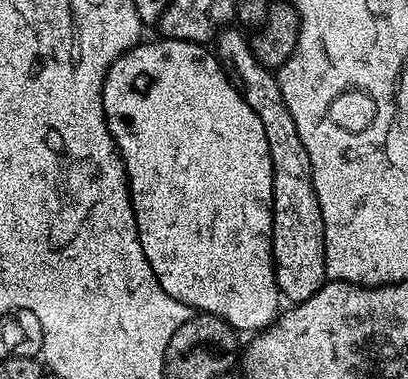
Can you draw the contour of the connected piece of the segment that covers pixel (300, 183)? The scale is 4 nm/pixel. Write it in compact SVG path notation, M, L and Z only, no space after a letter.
M230 29L217 31L216 57L230 81L239 87L248 108L256 112L263 125L272 170L270 253L274 261L274 279L278 282L279 295L285 301L287 298L287 303L297 304L312 297L327 281L326 244L322 240L322 217L310 179L310 161L296 132L292 112L288 112L284 104L277 77L258 63L256 56L250 51L247 35L242 35L245 33L241 29Z

